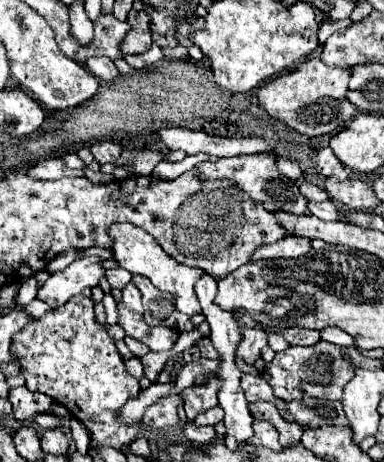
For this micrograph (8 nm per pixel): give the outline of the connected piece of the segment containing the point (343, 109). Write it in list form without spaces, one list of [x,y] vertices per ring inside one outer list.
[[[309,58],[297,66],[297,70],[283,74],[259,88],[259,106],[271,116],[285,122],[289,128],[305,136],[337,134],[341,132],[349,118],[357,114],[357,108],[347,102],[345,90],[349,84],[349,70],[329,68],[321,64],[319,58]]]

